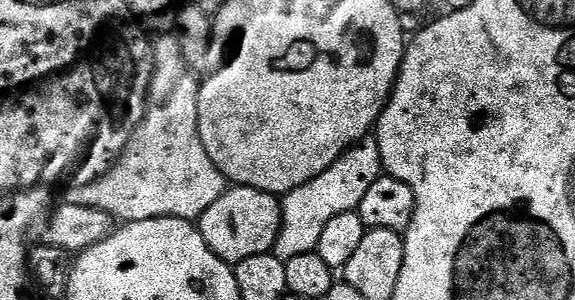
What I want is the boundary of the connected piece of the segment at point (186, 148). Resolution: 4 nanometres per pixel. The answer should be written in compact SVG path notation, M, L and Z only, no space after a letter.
M172 36L172 38L155 39L152 48L152 83L148 86L148 111L144 113L142 124L134 132L134 136L128 142L128 147L124 149L124 153L120 155L119 160L98 181L91 182L85 186L79 184L73 185L73 190L69 192L68 198L66 198L67 205L77 206L78 208L98 208L98 212L106 212L113 220L120 224L137 222L138 220L154 220L155 218L187 218L189 220L201 218L206 212L206 208L210 208L210 204L214 204L214 200L218 200L218 196L224 194L226 179L224 173L214 164L214 160L210 160L210 156L200 139L200 129L198 128L199 95L200 82L192 67L186 64L186 60L182 56L179 37Z

